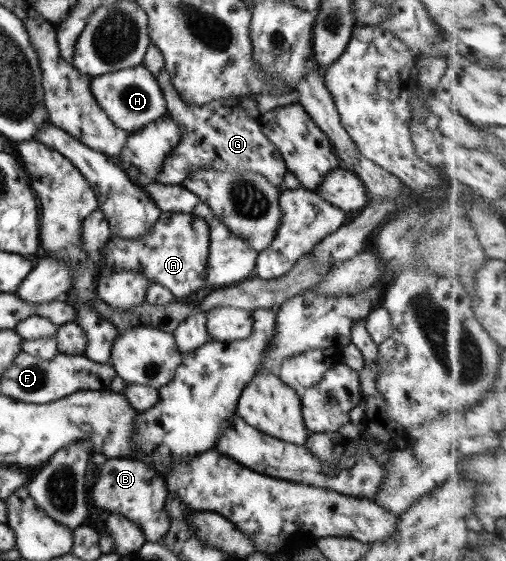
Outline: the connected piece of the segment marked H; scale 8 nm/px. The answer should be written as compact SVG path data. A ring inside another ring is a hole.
M142 65L92 77L90 90L114 125L129 133L168 115L167 102L157 78Z

